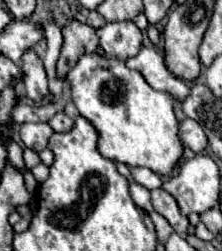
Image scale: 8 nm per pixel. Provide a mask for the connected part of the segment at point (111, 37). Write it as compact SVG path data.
M132 21L106 23L102 29L96 29L100 47L122 61L134 57L142 47L142 33Z

